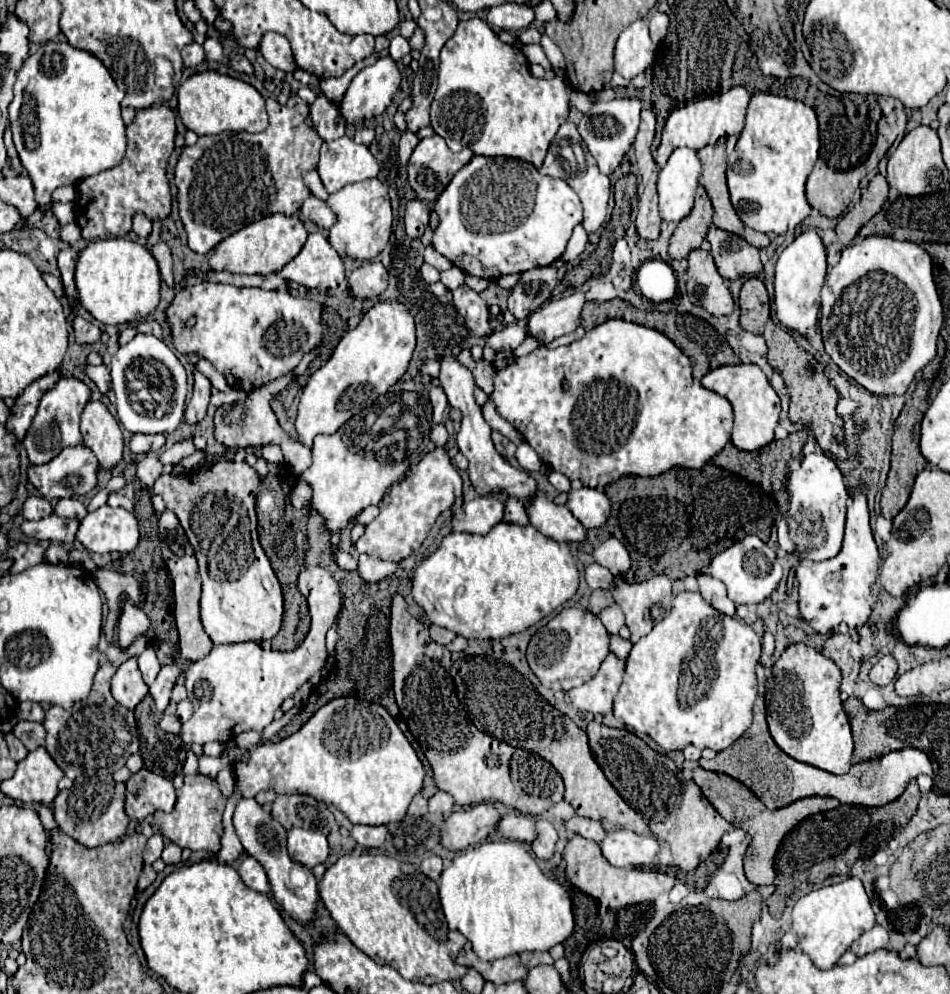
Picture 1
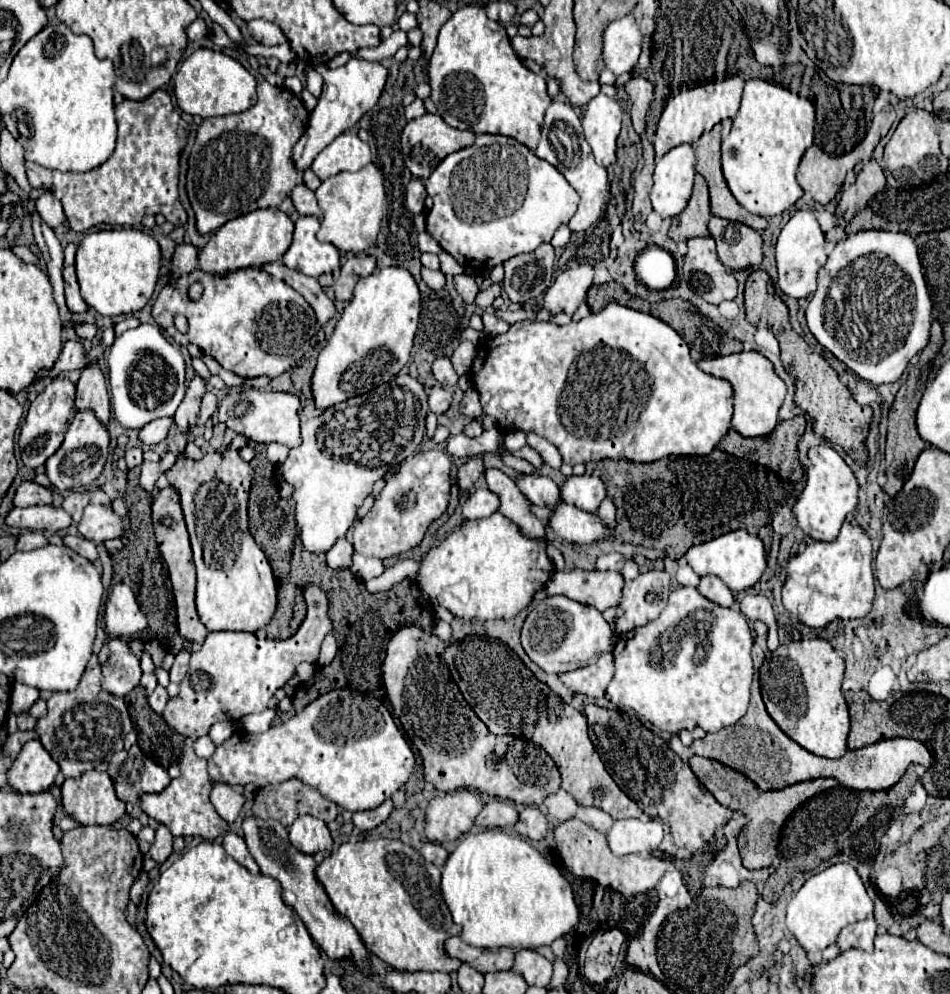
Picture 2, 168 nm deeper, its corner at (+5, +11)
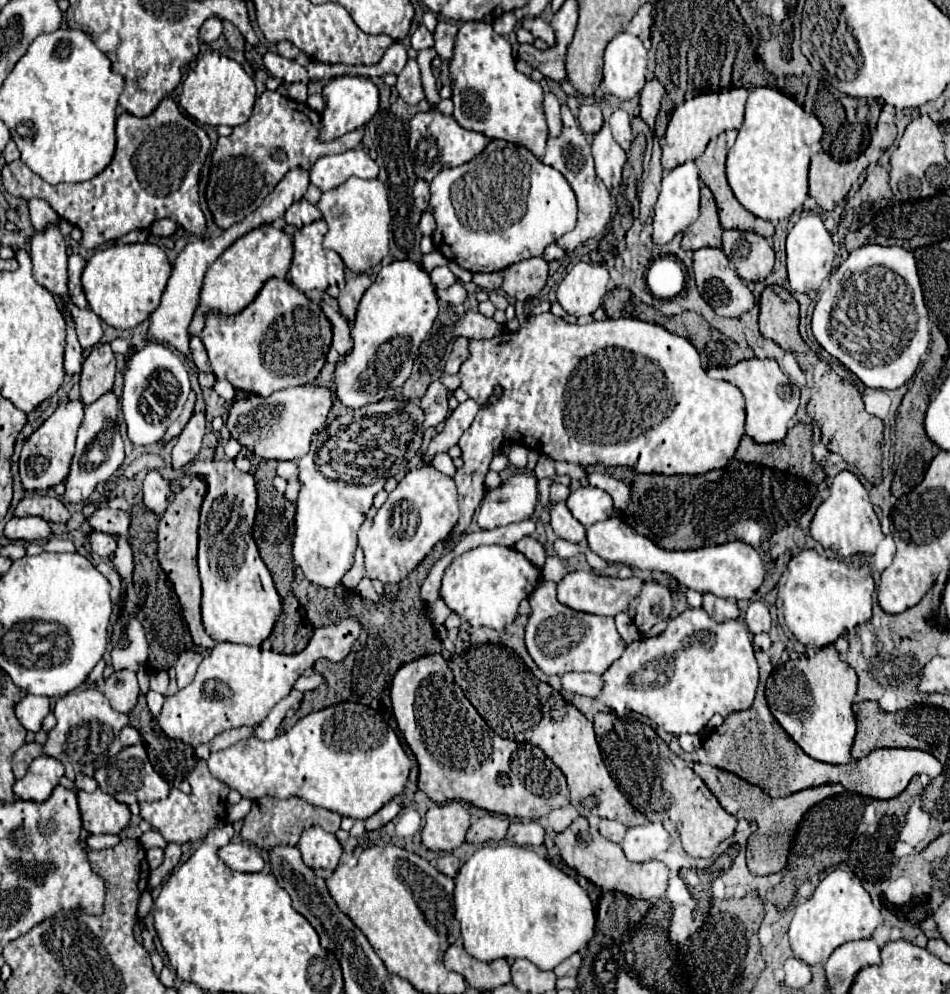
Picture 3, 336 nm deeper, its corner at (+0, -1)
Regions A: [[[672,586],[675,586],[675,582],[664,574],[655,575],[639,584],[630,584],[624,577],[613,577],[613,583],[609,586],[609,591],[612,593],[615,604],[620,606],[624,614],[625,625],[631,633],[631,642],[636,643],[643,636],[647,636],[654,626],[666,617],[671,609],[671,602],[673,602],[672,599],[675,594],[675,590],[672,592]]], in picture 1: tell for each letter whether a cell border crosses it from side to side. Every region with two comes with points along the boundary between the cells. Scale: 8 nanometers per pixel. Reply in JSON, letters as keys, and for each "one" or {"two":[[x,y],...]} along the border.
{"A":"one"}

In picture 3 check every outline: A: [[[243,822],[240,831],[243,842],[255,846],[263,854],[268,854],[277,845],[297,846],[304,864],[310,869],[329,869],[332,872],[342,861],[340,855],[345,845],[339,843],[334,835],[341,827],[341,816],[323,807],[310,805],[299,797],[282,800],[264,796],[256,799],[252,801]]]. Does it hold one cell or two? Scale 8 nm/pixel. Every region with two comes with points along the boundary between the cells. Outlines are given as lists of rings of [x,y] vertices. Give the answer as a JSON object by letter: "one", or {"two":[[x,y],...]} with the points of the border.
{"A":{"two":[[333,834],[320,826],[310,826],[300,835],[296,843],[297,845]]}}

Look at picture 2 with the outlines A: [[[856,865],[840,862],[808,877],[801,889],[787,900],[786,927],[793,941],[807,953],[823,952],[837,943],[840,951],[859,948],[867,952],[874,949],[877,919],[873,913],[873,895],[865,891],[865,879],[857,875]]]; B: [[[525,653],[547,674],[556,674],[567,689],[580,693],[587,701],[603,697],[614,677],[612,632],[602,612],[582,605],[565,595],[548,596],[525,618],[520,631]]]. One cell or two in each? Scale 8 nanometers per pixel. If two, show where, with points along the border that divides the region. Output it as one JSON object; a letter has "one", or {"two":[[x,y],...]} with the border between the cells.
{"A":{"two":[[871,915],[848,924],[838,934],[836,942]]},"B":{"two":[[611,652],[605,652],[591,664],[566,670],[558,675]]}}

